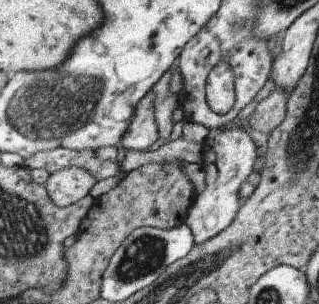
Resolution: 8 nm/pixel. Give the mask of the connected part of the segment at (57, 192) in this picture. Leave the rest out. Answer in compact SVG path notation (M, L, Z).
M70 167L50 174L45 185L52 200L67 207L89 196L95 183L97 178L86 169Z

